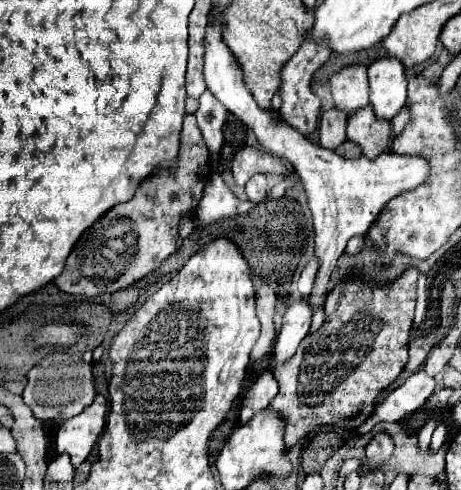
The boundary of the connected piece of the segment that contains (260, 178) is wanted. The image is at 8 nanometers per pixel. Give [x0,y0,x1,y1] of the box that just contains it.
[245,175,267,203]

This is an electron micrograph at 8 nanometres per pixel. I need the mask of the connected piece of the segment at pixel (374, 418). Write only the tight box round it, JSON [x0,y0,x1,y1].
[357,369,435,435]

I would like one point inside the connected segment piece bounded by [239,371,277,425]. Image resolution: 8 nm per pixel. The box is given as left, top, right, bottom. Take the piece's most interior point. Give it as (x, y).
(260, 394)

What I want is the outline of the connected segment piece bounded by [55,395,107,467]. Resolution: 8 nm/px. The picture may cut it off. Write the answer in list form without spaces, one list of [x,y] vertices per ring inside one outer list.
[[[97,395],[93,405],[89,405],[77,417],[67,419],[57,431],[55,449],[57,453],[69,453],[73,467],[79,467],[95,447],[105,427],[105,413],[107,413],[105,397]]]

